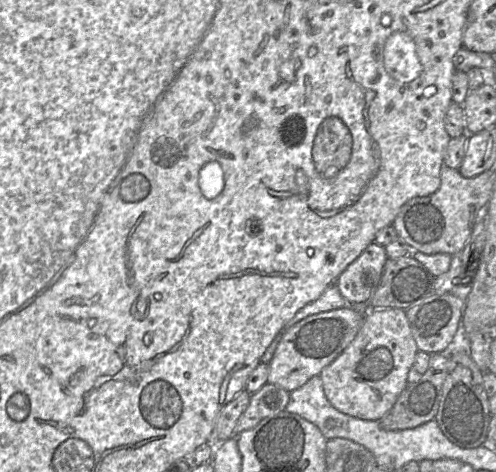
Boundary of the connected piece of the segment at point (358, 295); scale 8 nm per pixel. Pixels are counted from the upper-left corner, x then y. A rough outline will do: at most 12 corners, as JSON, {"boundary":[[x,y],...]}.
{"boundary":[[373,242],[335,284],[347,305],[368,305],[387,259]]}

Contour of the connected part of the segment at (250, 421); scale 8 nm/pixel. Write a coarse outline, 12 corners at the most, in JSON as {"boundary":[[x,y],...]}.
{"boundary":[[266,383],[251,394],[233,437],[284,411],[290,392]]}

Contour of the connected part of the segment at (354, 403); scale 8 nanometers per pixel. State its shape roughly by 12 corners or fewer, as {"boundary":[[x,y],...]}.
{"boundary":[[369,310],[319,375],[341,413],[379,421],[418,351],[405,310]]}

